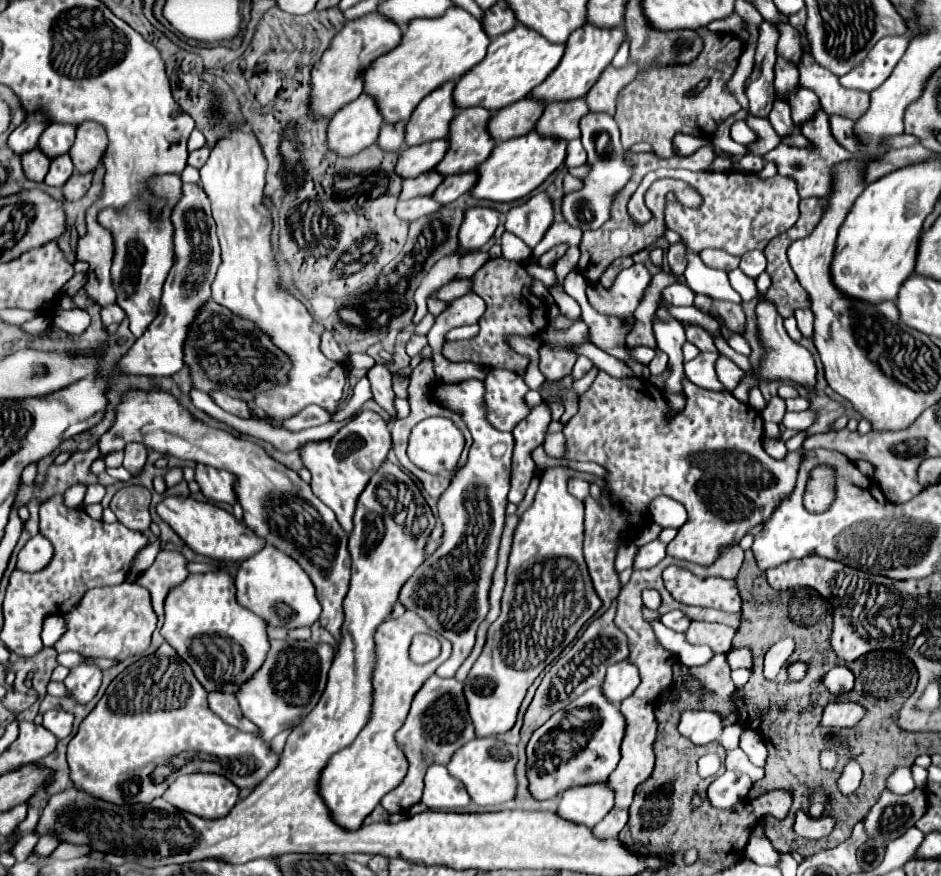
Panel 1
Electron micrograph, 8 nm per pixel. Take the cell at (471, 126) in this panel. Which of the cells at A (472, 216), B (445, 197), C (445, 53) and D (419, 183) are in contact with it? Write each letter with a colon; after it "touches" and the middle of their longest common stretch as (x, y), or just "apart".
A: apart
B: touches (460, 172)
C: apart
D: touches (439, 171)

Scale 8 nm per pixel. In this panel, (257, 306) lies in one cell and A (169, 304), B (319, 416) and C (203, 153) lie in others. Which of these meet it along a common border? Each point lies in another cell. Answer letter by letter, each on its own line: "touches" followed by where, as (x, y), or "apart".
A: touches (210, 204)
B: touches (305, 407)
C: touches (206, 160)

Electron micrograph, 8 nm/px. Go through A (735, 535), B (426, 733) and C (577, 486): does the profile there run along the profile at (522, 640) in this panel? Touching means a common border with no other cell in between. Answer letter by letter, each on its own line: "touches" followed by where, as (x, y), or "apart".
A: touches (584, 557)
B: touches (468, 710)
C: touches (570, 492)

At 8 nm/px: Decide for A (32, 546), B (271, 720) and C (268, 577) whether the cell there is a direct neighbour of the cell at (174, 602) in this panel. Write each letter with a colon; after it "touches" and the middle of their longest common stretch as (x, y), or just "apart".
A: apart
B: touches (257, 671)
C: touches (245, 607)

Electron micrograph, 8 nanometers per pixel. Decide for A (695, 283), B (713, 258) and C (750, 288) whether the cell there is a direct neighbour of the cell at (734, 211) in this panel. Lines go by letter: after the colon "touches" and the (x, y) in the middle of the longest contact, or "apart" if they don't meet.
A: touches (692, 250)
B: touches (725, 252)
C: touches (746, 274)

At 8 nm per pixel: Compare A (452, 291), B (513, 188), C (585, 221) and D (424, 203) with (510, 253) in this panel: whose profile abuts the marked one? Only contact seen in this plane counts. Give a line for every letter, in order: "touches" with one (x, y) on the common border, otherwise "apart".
A: apart
B: apart
C: apart
D: apart

